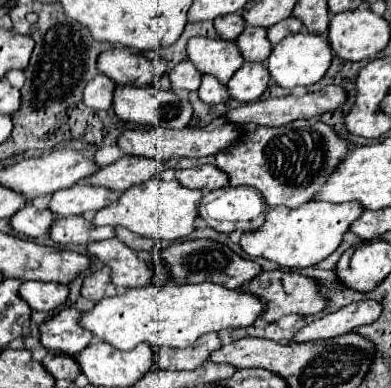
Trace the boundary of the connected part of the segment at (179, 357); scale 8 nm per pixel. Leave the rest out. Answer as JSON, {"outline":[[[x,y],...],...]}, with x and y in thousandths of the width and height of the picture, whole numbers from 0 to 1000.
{"outline":[[[550,856],[524,861],[483,897],[402,897],[391,933],[407,954],[499,954],[529,933],[545,902],[565,897],[565,876]]]}

